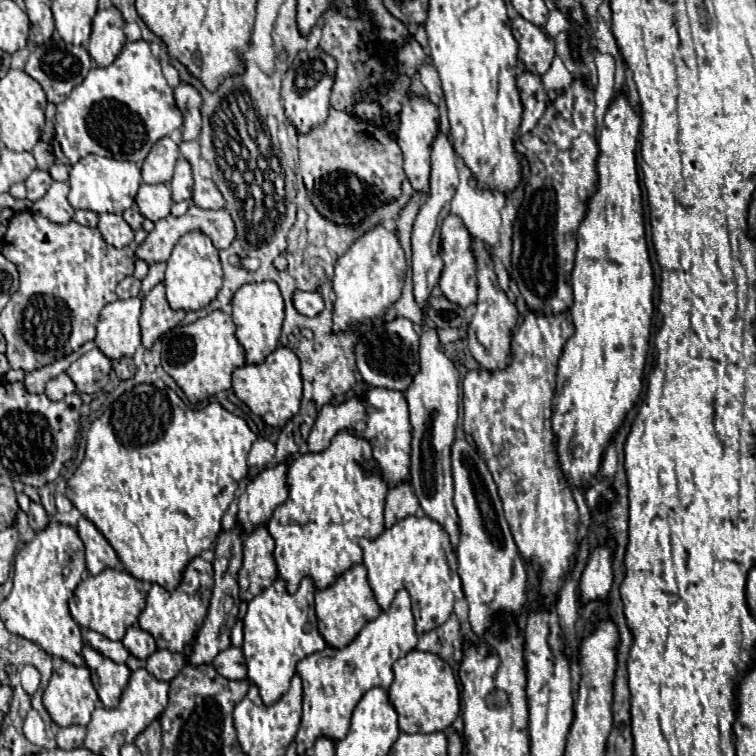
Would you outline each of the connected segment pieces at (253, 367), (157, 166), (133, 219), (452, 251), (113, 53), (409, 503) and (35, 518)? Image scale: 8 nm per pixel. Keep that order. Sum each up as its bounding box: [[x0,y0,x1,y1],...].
[[232,345,302,427],[142,137,178,183],[124,205,144,231],[440,215,476,307],[88,7,126,67],[384,481,420,527],[28,503,50,531]]

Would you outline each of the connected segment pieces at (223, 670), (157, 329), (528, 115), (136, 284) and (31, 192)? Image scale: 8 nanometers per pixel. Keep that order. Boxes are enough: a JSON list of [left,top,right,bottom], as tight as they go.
[[212,645,248,681],[140,283,184,349],[516,73,548,133],[118,277,140,299],[24,169,52,201]]

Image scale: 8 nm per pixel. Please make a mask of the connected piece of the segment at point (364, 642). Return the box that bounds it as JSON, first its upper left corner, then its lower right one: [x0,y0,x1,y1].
[296,589,418,755]

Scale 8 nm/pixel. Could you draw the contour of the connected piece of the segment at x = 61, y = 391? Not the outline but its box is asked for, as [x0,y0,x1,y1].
[46,373,76,401]

